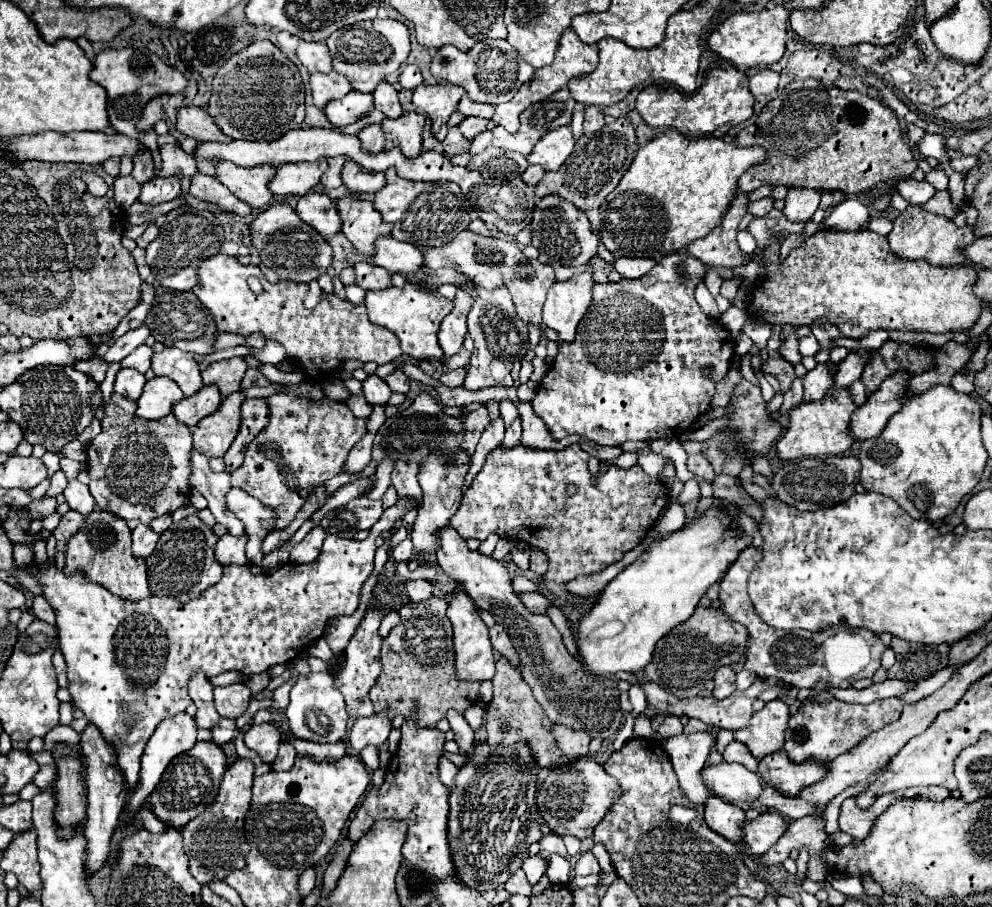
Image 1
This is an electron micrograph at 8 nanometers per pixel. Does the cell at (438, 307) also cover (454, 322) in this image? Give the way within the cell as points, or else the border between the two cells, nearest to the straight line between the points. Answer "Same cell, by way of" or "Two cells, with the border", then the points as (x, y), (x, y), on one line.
Two cells, with the border (444, 359), (443, 350), (441, 350), (441, 345), (439, 344), (438, 331), (445, 316), (453, 310), (453, 302)

